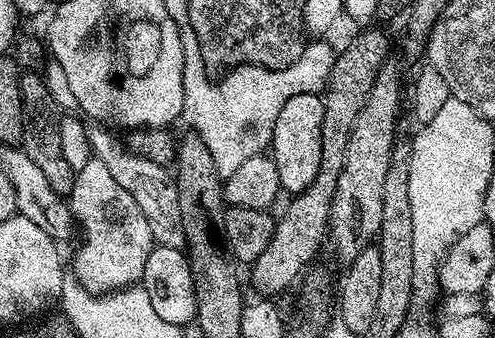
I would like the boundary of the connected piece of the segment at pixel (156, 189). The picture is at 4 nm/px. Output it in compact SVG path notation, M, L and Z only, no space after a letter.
M91 120L85 124L87 141L90 143L93 156L113 174L117 182L126 193L138 204L138 209L150 226L152 240L157 246L166 248L183 248L184 226L182 225L182 213L178 209L178 189L176 188L175 176L160 165L160 161L151 156L144 156L136 151L130 153L123 151L114 134L105 124Z

